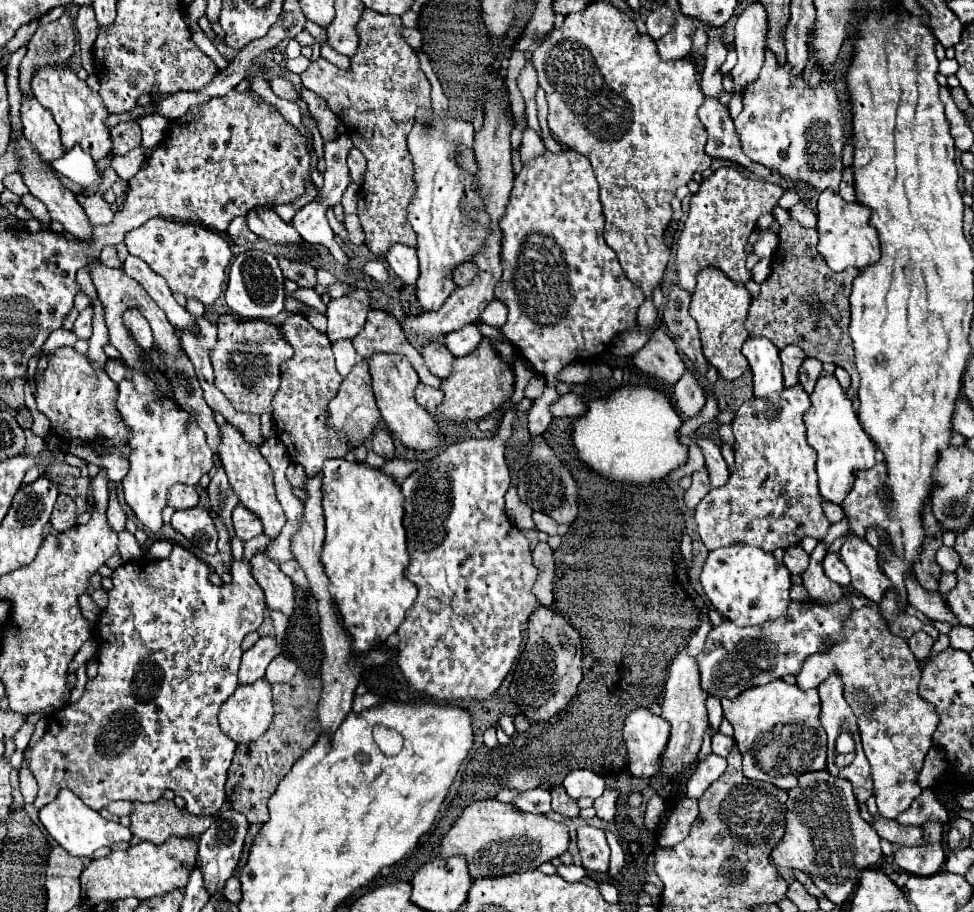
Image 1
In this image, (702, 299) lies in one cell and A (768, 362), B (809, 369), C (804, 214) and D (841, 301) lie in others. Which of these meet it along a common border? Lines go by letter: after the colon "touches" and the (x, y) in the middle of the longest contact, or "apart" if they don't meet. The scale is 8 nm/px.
A: touches (743, 354)
B: apart
C: apart
D: touches (745, 318)

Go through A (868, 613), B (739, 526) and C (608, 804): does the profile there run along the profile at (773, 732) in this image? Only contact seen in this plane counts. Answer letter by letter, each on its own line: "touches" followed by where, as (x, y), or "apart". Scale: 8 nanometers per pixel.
A: touches (802, 688)
B: apart
C: apart

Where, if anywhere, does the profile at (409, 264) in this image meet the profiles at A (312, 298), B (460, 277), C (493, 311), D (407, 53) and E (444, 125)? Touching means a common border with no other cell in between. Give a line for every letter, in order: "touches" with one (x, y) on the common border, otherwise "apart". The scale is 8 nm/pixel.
A: apart
B: apart
C: apart
D: touches (398, 243)
E: touches (418, 265)

